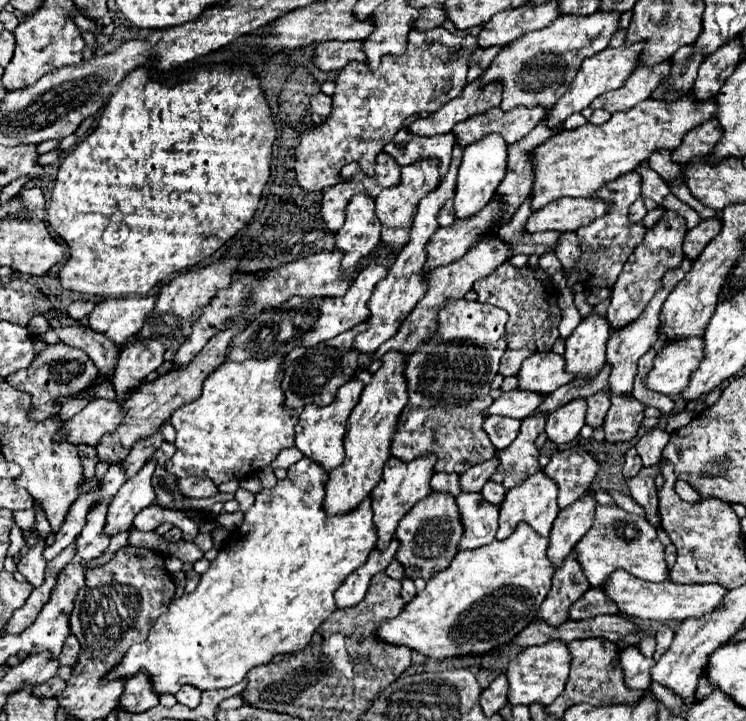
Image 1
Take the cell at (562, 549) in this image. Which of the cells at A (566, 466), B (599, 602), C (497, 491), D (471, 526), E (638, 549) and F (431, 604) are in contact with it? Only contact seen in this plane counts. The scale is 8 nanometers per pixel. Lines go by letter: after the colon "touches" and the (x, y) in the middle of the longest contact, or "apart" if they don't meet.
A: touches (576, 499)
B: apart
C: apart
D: apart
E: touches (588, 529)
F: touches (548, 555)

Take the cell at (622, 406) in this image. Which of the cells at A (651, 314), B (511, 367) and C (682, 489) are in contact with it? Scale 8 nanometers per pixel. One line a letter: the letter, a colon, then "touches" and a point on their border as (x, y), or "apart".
A: touches (622, 394)
B: apart
C: apart

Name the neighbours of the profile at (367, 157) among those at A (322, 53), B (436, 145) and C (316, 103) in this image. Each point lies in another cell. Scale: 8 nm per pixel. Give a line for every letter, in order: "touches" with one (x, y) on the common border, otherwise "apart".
A: touches (352, 61)
B: touches (391, 138)
C: touches (331, 109)

